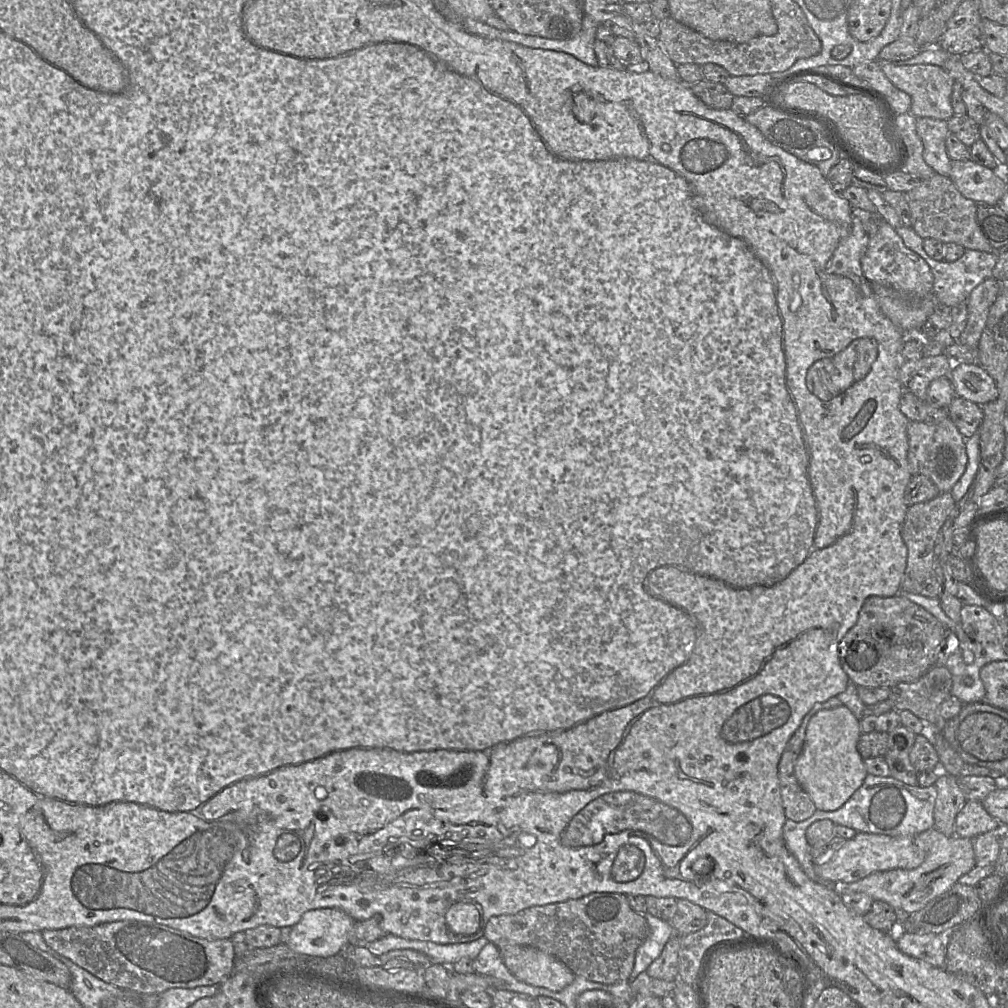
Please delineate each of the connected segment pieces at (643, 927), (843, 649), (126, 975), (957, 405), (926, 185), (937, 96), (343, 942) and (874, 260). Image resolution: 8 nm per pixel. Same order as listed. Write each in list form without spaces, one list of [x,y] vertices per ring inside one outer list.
[[[593,892],[579,899],[532,906],[512,915],[489,919],[484,936],[497,947],[506,945],[529,946],[541,950],[563,962],[576,976],[603,984],[614,984],[629,979],[636,951],[650,934],[649,924],[641,913],[634,911],[627,896],[615,892]]]
[[[902,594],[871,596],[863,603],[855,625],[839,643],[839,660],[857,686],[892,688],[921,678],[939,660],[948,628],[923,607]]]
[[[115,921],[92,927],[68,927],[41,932],[46,944],[98,979],[137,995],[160,995],[171,988],[221,984],[233,972],[231,939],[208,940],[165,925]]]
[[[960,396],[953,398],[947,410],[948,416],[965,439],[978,431],[984,419],[982,406]]]
[[[936,173],[932,177],[923,180],[917,187],[907,193],[907,201],[912,214],[912,228],[922,239],[933,238],[944,244],[955,243],[965,249],[994,252],[978,226],[977,203],[964,197],[950,177]]]
[[[879,62],[885,76],[898,90],[911,97],[910,113],[916,118],[933,118],[948,121],[954,116],[951,95],[954,79],[940,66],[900,65],[893,62]]]
[[[338,908],[309,910],[292,926],[285,944],[300,954],[333,956],[348,945],[348,933],[355,923],[353,918]]]
[[[882,221],[875,235],[870,236],[868,247],[861,258],[861,267],[867,280],[888,285],[906,296],[920,298],[934,294],[934,276],[930,266],[904,244],[896,229],[886,221]]]

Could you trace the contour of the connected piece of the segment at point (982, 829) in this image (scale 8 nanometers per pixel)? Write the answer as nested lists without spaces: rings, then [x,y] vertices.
[[[966,801],[956,815],[955,835],[973,839],[990,831],[1001,831],[1001,826],[986,812],[981,802]]]

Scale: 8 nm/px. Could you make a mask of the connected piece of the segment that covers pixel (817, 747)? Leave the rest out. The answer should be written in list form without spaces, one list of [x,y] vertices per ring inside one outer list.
[[[844,705],[820,710],[810,719],[795,775],[818,810],[840,808],[863,784],[868,772],[857,748],[861,734],[860,720]]]

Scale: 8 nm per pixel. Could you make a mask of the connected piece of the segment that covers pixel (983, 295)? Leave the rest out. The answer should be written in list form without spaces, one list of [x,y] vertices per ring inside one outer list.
[[[989,277],[975,287],[966,300],[968,319],[959,342],[978,348],[983,330],[986,328],[989,310],[1000,294],[1000,283]]]

